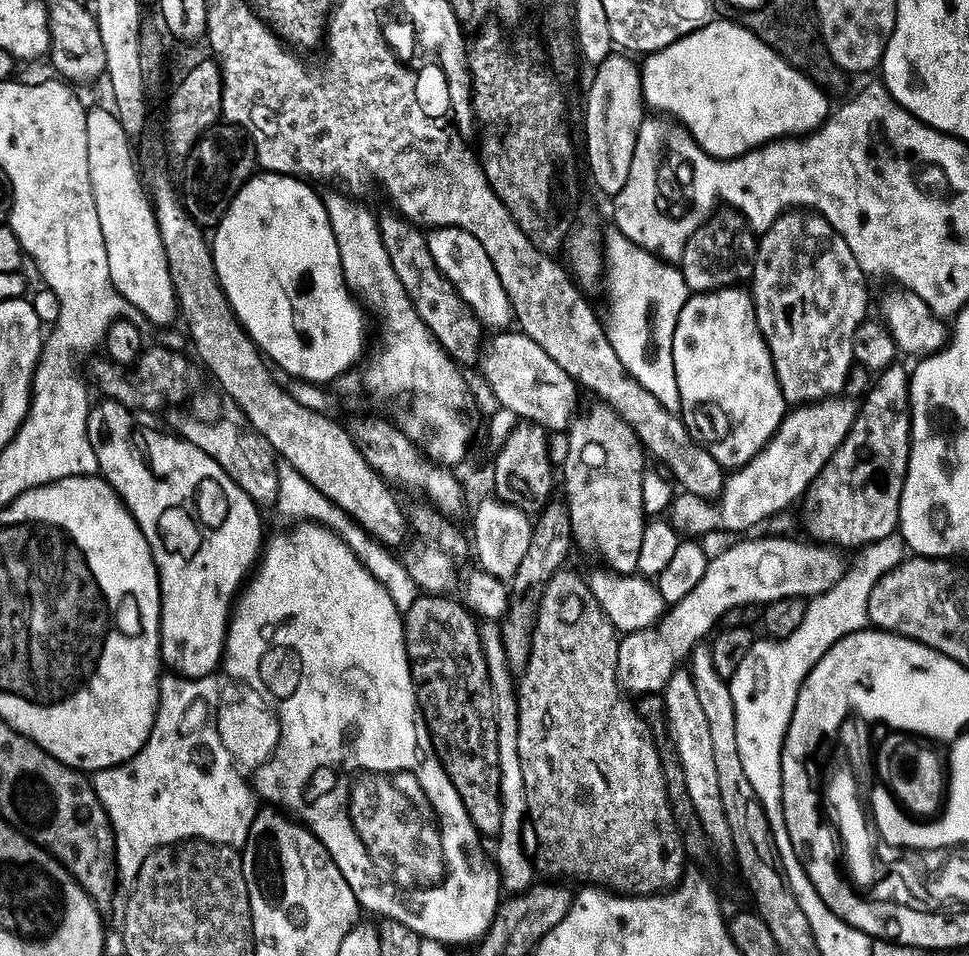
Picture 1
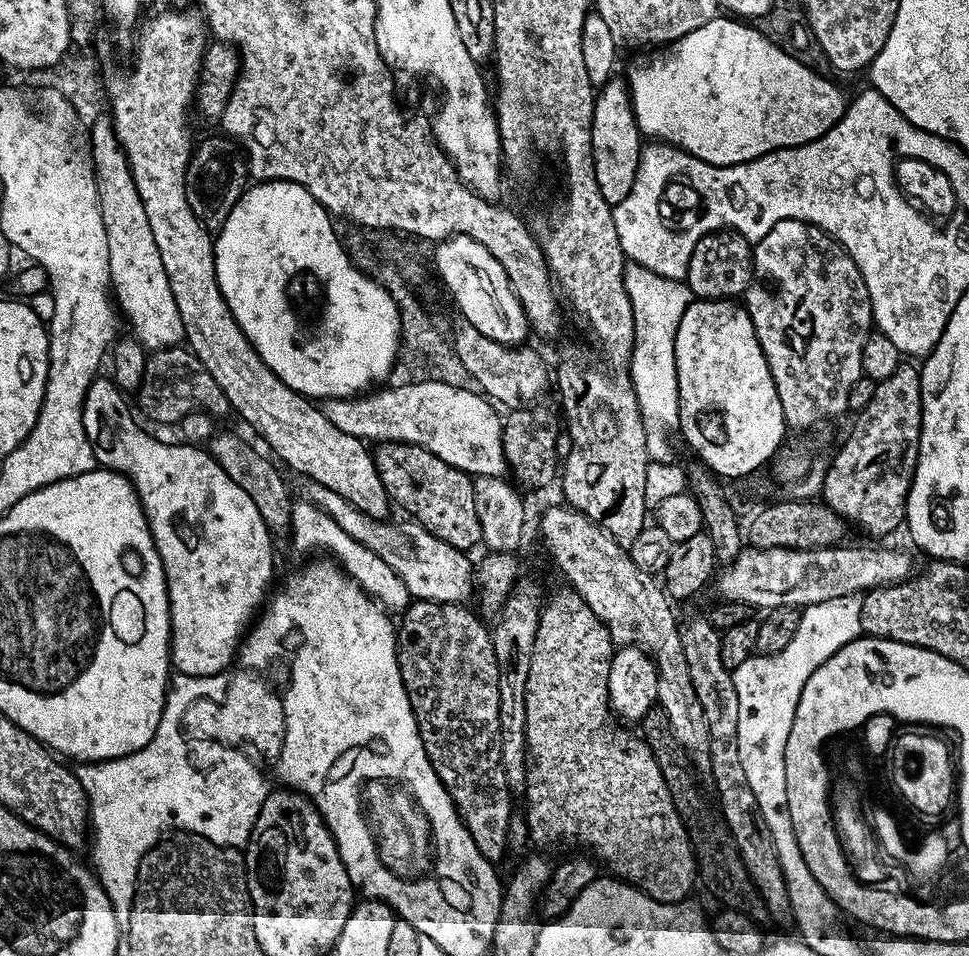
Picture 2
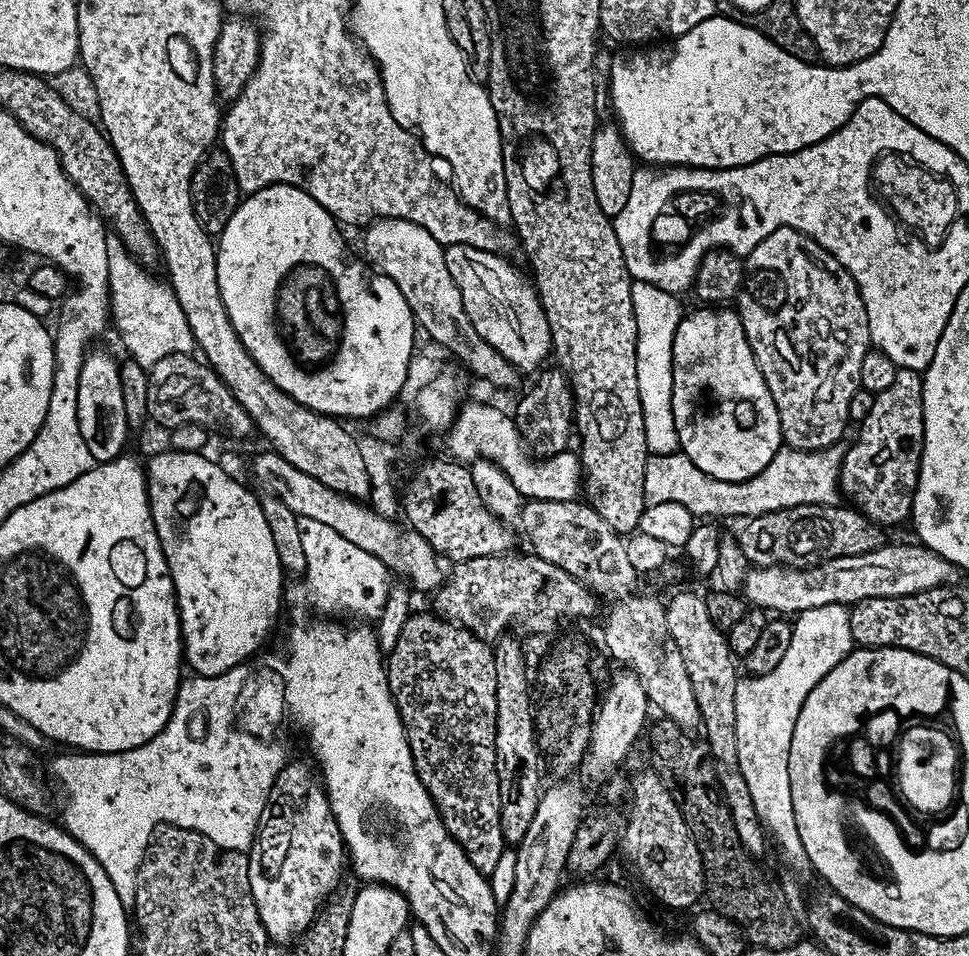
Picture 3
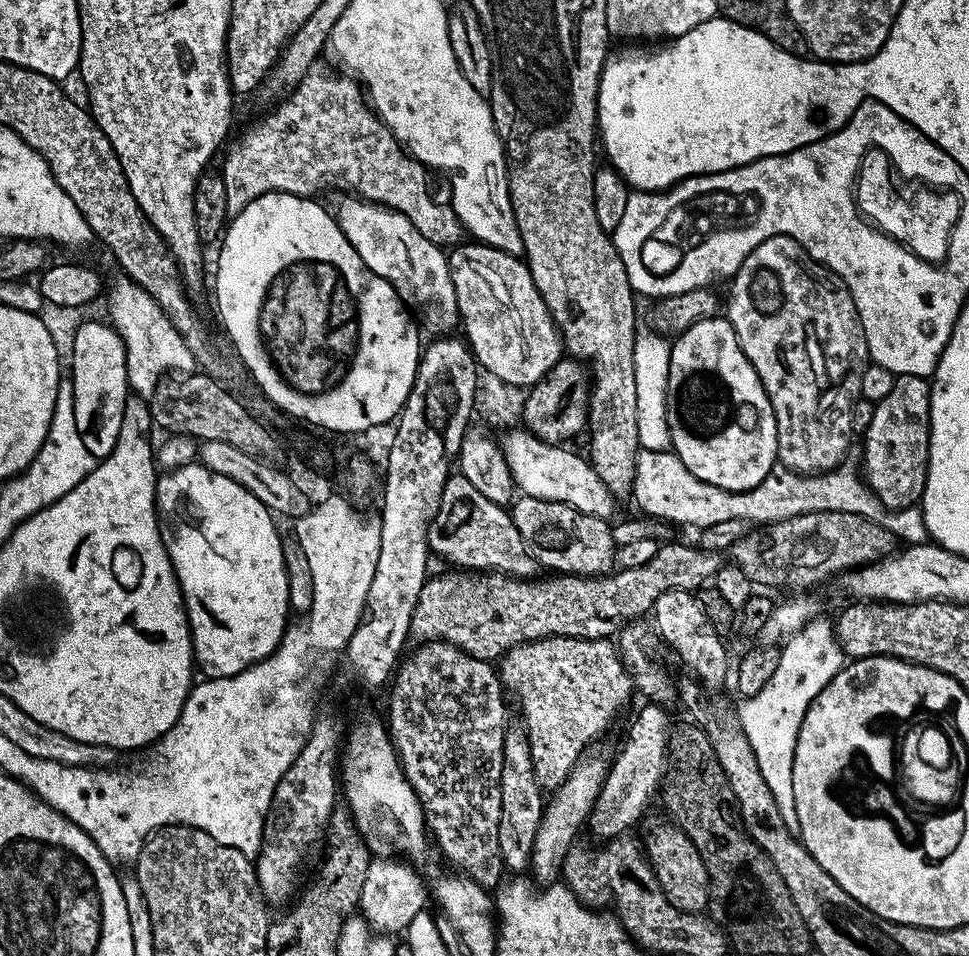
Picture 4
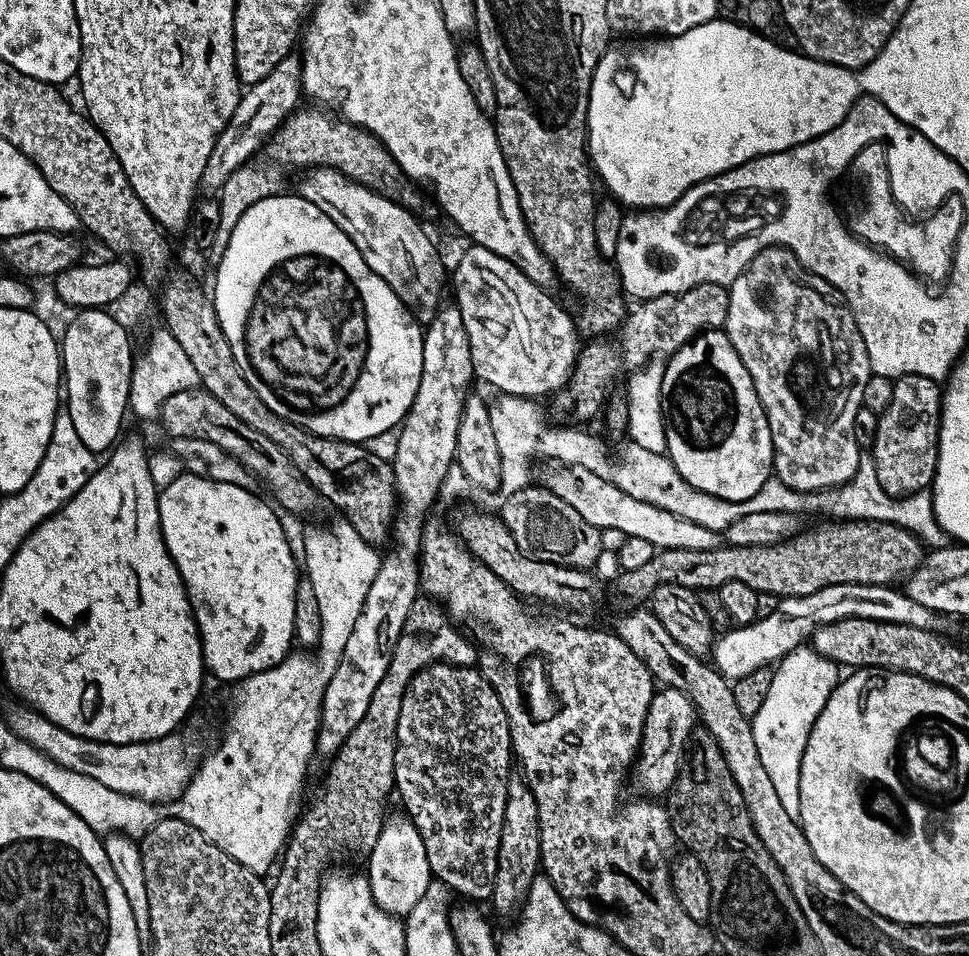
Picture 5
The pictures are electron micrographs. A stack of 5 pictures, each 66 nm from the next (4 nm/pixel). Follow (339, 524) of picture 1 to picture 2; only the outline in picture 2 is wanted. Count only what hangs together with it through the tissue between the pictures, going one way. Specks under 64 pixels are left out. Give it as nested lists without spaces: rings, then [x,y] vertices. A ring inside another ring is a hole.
[[[305,498],[293,501],[290,532],[290,541],[292,540],[293,544],[304,552],[316,547],[333,552],[328,554],[334,557],[335,563],[339,564],[365,592],[383,604],[385,609],[403,610],[408,607],[410,597],[402,578],[398,578],[398,574],[394,574],[394,570],[390,570],[390,566],[382,562],[382,558],[374,554],[373,550],[352,539],[331,516]]]

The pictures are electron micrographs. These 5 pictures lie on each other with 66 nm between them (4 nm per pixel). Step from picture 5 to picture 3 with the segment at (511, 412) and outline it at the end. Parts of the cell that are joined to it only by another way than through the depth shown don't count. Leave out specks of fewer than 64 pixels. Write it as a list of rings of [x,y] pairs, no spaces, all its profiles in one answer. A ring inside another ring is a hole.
[[[844,442],[831,444],[818,452],[802,452],[797,448],[782,446],[757,476],[742,482],[726,482],[706,475],[681,451],[665,456],[649,455],[644,475],[644,498],[648,504],[680,502],[696,518],[751,518],[790,506],[835,504],[842,496],[840,467],[847,453],[848,444]]]

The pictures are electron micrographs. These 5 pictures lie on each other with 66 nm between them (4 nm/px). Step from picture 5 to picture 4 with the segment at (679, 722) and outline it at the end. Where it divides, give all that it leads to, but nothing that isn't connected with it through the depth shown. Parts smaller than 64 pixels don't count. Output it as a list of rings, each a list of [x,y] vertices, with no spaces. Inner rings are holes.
[[[656,702],[645,703],[645,708],[632,720],[628,728],[628,737],[616,756],[611,761],[608,776],[604,779],[604,787],[600,789],[600,796],[589,813],[587,827],[592,827],[596,836],[615,838],[627,833],[640,820],[640,815],[648,808],[652,795],[659,793],[662,781],[666,776],[668,763],[668,738],[670,723],[668,724],[667,707]]]

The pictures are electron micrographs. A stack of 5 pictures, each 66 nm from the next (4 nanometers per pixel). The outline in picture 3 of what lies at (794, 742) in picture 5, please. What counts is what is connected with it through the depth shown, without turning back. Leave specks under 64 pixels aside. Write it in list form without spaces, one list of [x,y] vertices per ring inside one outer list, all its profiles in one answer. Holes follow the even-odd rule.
[[[831,604],[830,606],[818,606],[817,608],[811,608],[805,612],[799,613],[795,617],[792,625],[792,637],[790,638],[790,647],[786,650],[786,655],[783,656],[782,662],[778,662],[778,666],[774,666],[774,670],[770,670],[768,674],[762,674],[761,676],[753,676],[751,674],[737,679],[736,681],[736,693],[734,694],[734,714],[738,714],[738,722],[736,723],[736,729],[738,730],[738,766],[742,770],[742,778],[746,778],[746,786],[750,786],[750,798],[754,798],[754,810],[758,810],[758,818],[763,822],[765,829],[776,839],[776,844],[780,847],[780,852],[784,855],[784,860],[792,868],[805,867],[808,864],[808,855],[806,850],[802,846],[802,838],[798,838],[798,830],[796,829],[796,819],[794,818],[794,802],[792,801],[792,795],[790,794],[790,742],[794,738],[794,726],[798,722],[798,714],[802,710],[802,706],[806,702],[806,698],[810,694],[810,690],[814,690],[814,686],[818,686],[818,682],[822,682],[822,678],[826,674],[830,674],[830,670],[834,670],[834,666],[838,666],[838,662],[842,662],[842,658],[846,658],[849,652],[854,647],[854,641],[852,639],[852,631],[850,630],[850,611],[845,605]]]

